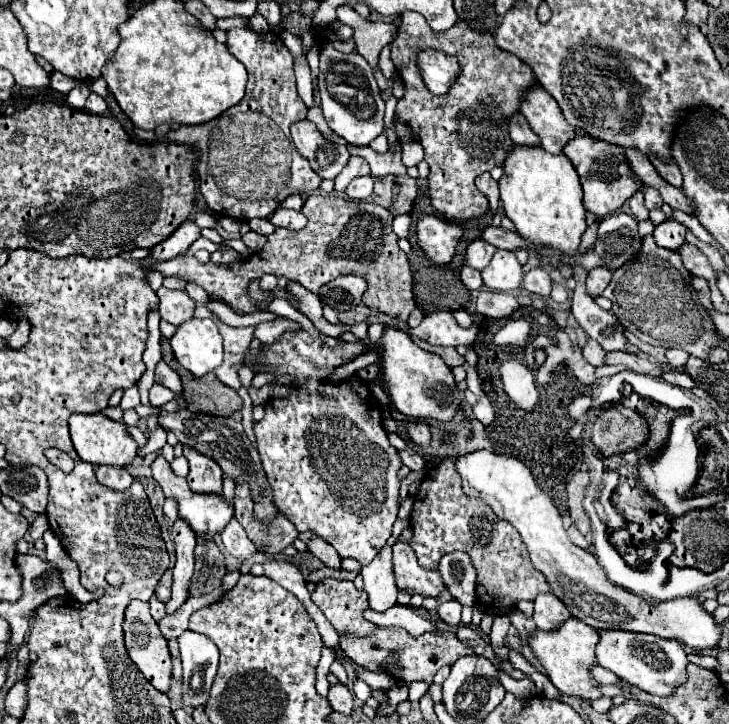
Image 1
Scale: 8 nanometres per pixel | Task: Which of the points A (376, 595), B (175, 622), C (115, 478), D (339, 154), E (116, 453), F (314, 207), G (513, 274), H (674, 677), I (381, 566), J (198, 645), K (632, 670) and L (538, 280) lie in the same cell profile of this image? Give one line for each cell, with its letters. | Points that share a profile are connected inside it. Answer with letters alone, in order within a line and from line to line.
A I
B
C
D
E
F
G
H K
J
L

